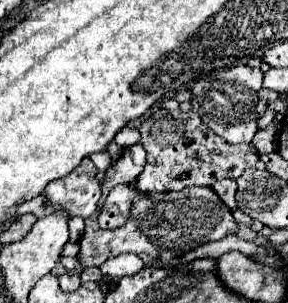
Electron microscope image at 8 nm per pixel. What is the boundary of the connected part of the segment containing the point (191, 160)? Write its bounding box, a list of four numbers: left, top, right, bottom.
[97,110,259,228]

